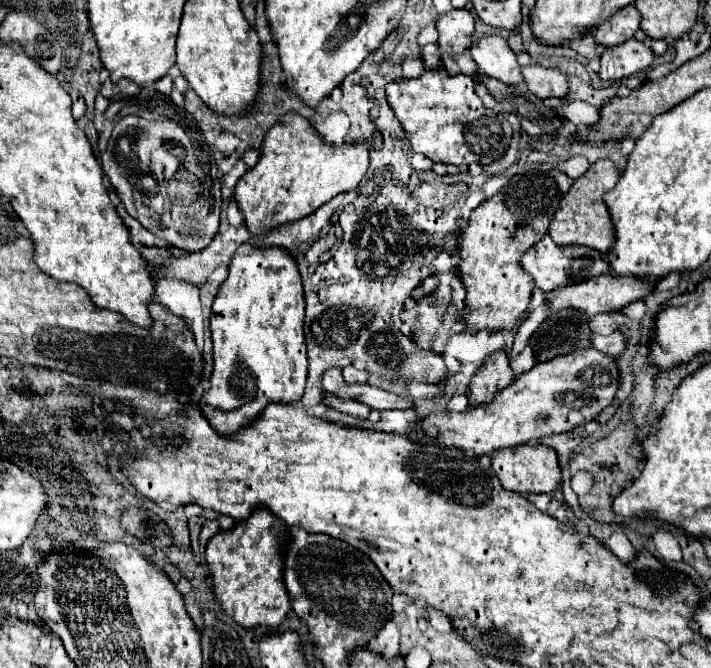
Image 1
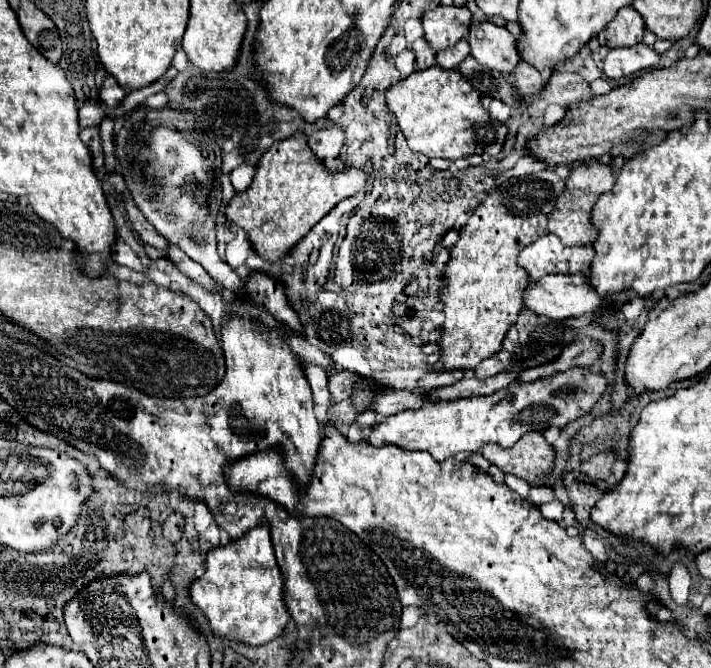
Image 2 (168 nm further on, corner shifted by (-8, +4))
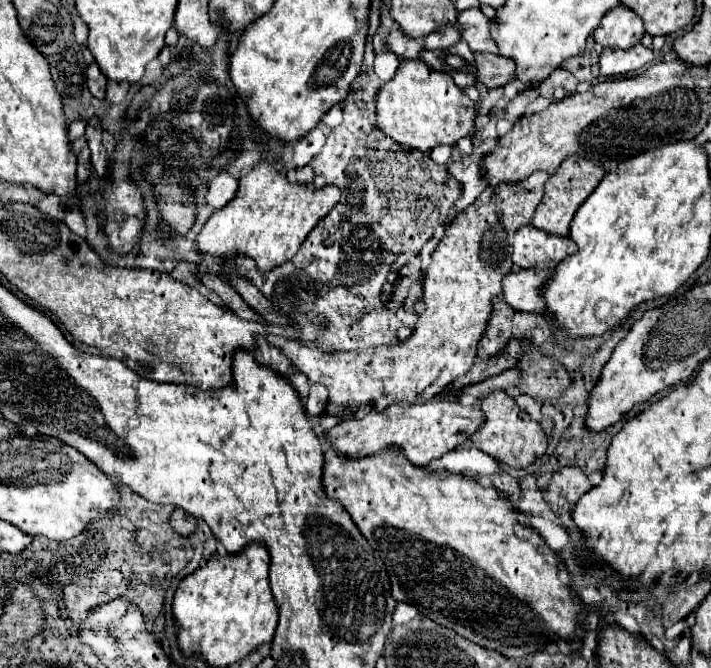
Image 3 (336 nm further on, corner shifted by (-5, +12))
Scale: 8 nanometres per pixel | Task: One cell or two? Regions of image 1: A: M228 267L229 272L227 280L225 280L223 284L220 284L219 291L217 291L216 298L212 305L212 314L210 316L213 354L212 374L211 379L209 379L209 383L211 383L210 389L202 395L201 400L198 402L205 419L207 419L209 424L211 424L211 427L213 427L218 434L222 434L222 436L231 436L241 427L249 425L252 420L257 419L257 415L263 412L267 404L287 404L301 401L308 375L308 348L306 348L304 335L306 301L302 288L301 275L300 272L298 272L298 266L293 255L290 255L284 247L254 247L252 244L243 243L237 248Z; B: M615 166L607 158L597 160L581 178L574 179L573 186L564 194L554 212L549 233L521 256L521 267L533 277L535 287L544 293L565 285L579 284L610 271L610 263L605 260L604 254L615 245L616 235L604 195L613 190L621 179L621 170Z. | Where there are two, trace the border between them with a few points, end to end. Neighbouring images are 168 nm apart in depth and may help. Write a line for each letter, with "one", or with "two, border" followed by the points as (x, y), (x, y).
A: one
B: two, border (549, 233), (548, 235), (556, 243), (585, 245), (603, 254)

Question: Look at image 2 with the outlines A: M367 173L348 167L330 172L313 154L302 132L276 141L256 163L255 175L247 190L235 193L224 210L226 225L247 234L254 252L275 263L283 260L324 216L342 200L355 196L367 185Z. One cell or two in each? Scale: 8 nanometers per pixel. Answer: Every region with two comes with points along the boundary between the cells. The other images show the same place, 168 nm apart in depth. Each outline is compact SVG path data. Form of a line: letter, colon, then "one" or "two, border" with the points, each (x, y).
A: one

